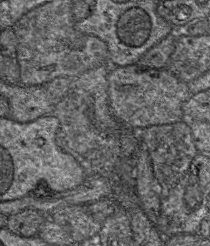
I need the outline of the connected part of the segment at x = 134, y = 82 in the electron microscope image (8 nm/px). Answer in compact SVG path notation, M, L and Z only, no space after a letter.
M134 64L124 67L111 66L108 73L111 112L121 124L134 131L183 121L182 106L191 95L187 83L166 68L154 69Z

